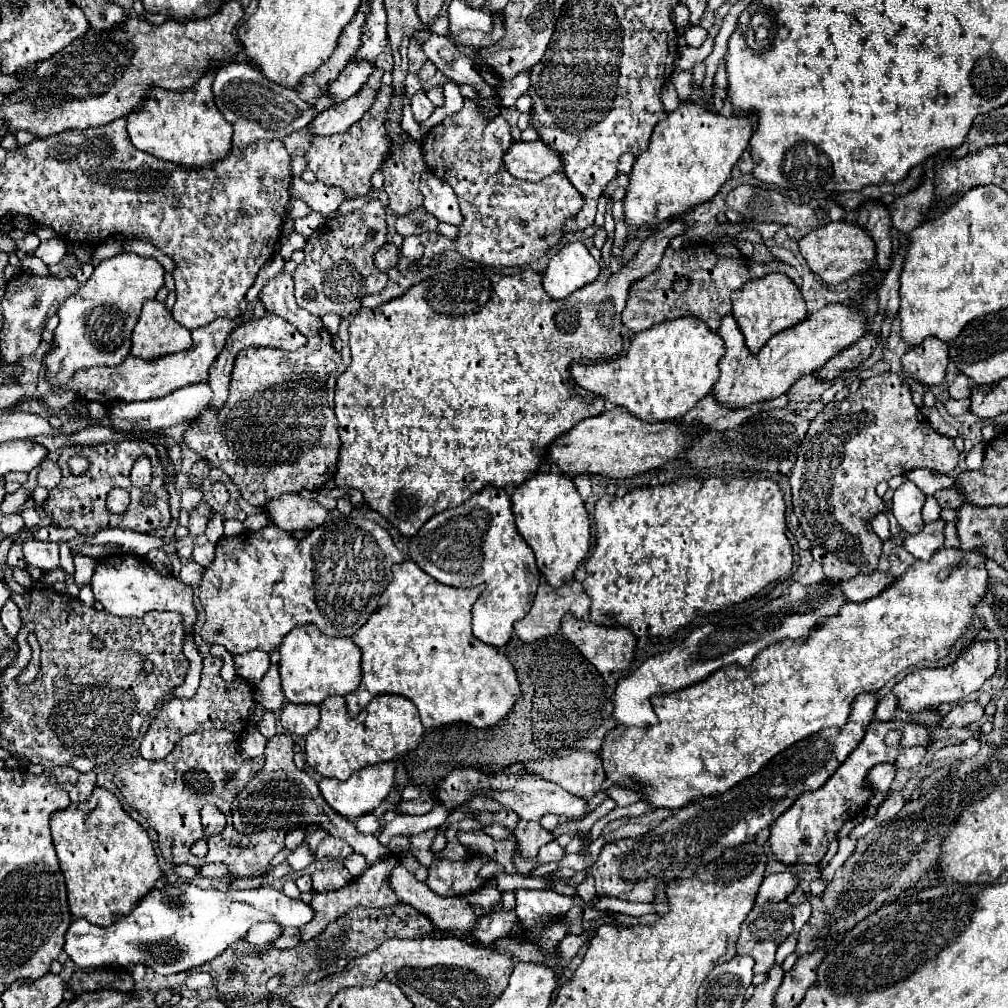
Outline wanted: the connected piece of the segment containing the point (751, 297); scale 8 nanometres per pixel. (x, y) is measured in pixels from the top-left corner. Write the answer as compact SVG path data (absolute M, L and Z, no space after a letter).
M767 274L763 278L749 280L747 284L743 284L741 290L733 292L731 302L733 302L733 316L745 336L747 348L753 354L757 354L761 350L761 346L773 334L777 334L789 326L795 326L797 322L805 320L805 316L807 316L807 308L805 308L801 290L785 274Z

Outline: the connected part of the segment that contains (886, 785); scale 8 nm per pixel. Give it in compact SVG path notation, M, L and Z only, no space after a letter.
M877 764L873 770L869 770L869 786L873 790L889 790L895 776L893 764Z

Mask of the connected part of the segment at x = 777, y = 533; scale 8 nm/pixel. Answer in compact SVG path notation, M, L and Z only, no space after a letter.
M679 478L673 484L661 486L643 486L627 492L625 496L605 494L599 498L595 506L595 548L585 562L587 578L583 580L583 588L591 598L589 620L603 626L627 626L635 636L669 636L671 630L689 625L693 619L703 614L722 611L723 608L743 602L745 598L755 596L769 582L779 580L793 568L793 544L787 538L787 520L785 520L785 500L777 482L771 478Z

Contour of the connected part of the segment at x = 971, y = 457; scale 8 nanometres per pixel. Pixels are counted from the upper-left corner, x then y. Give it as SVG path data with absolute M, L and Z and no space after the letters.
M977 444L967 456L965 456L965 464L967 470L979 470L981 468L981 460L983 460L983 444Z

